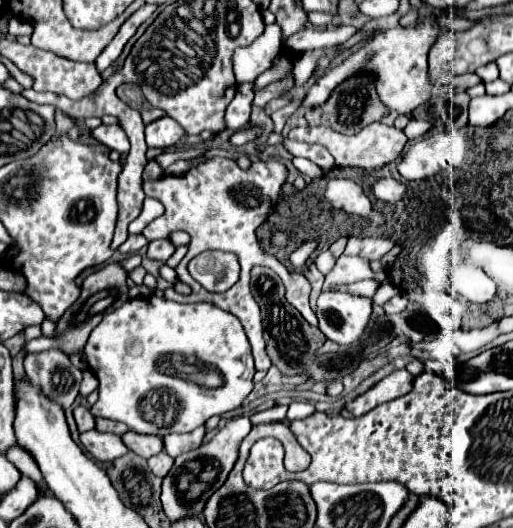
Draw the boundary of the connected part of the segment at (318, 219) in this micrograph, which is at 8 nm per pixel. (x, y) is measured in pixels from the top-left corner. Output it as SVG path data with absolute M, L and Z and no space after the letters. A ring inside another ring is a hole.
M333 168L329 174L325 174L325 176L321 176L321 178L315 178L309 186L305 186L303 190L297 190L293 184L289 184L289 182L285 182L283 184L283 188L281 188L281 194L279 194L279 200L277 200L277 206L275 206L275 210L273 210L273 214L259 226L259 230L257 230L257 238L259 238L259 244L261 244L261 250L265 252L265 254L271 254L271 256L275 256L279 262L283 262L289 270L293 270L293 266L291 264L287 264L287 254L291 252L291 250L295 250L301 242L305 242L305 240L309 240L309 238L317 238L319 240L319 246L317 246L317 250L311 254L311 262L317 258L317 254L319 252L323 252L323 250L327 250L329 248L329 244L331 242L335 242L337 238L341 238L341 236L367 236L373 228L371 228L371 224L369 222L365 222L363 218L359 218L359 216L353 216L353 214L347 214L347 212L343 212L343 210L337 210L337 208L333 208L331 204L329 204L329 200L323 196L323 192L325 192L325 184L331 180L331 178L351 178L351 180L355 180L359 186L363 186L365 190L367 190L367 194L369 194L369 184L371 184L371 180L373 180L373 176L367 172L367 170L359 170L359 168ZM277 232L283 232L283 234L287 234L289 236L289 244L285 246L285 248L275 248L273 246L273 242L271 242L271 238L273 238L273 234L277 234Z

